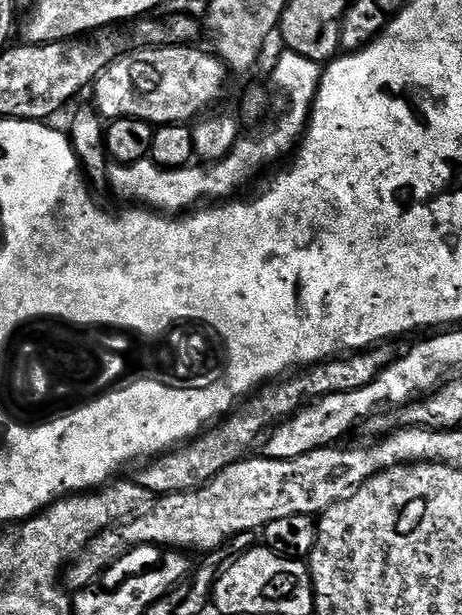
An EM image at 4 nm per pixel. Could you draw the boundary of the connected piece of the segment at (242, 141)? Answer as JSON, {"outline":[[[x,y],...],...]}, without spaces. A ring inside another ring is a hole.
{"outline":[[[287,50],[281,51],[281,56],[276,60],[276,69],[272,72],[272,84],[280,92],[288,92],[288,100],[292,103],[292,108],[288,108],[276,121],[273,122],[272,128],[268,128],[265,132],[260,132],[257,136],[241,135],[236,141],[236,145],[230,150],[230,154],[226,154],[221,160],[209,163],[207,167],[196,168],[197,166],[185,166],[182,168],[163,168],[158,166],[149,158],[147,160],[139,160],[127,166],[123,164],[113,163],[108,168],[107,183],[112,184],[112,188],[120,196],[125,196],[125,201],[135,202],[140,206],[147,206],[149,209],[165,214],[180,214],[185,210],[192,210],[201,202],[216,202],[221,198],[228,198],[233,195],[232,192],[239,184],[244,184],[259,168],[267,166],[271,160],[276,160],[279,156],[284,156],[293,151],[294,145],[303,137],[304,129],[308,127],[308,116],[312,112],[312,104],[316,101],[316,95],[320,89],[320,78],[322,68],[319,63],[310,58],[306,58],[302,54],[294,54]]]}

